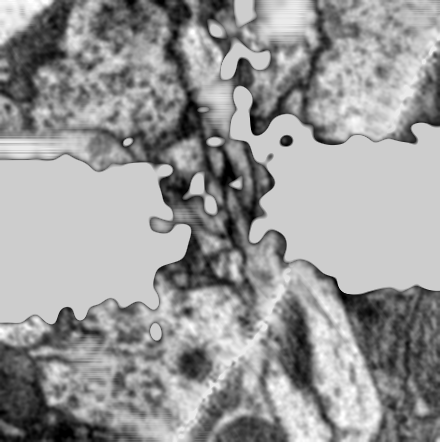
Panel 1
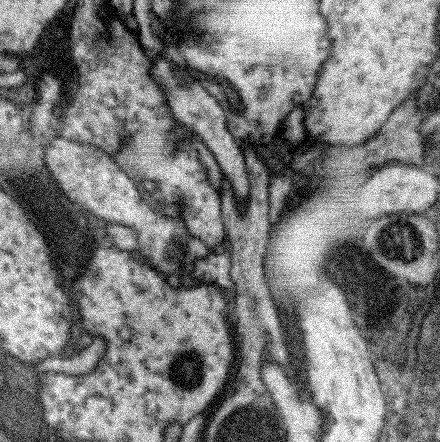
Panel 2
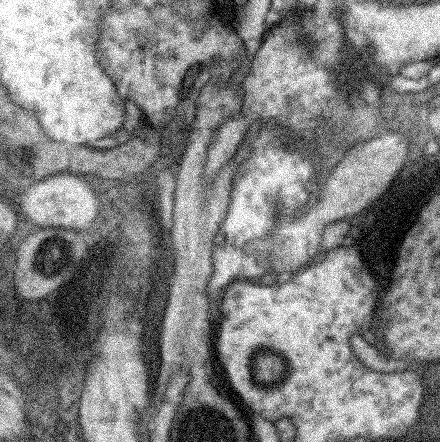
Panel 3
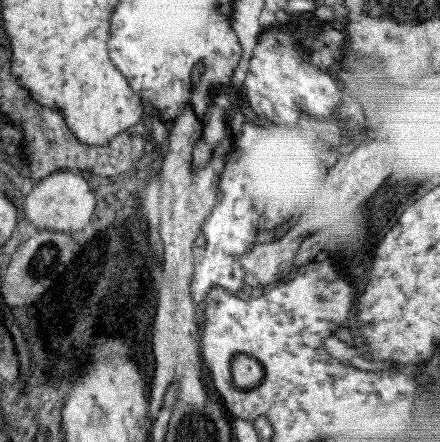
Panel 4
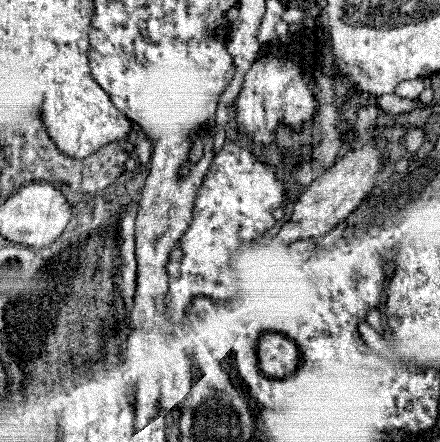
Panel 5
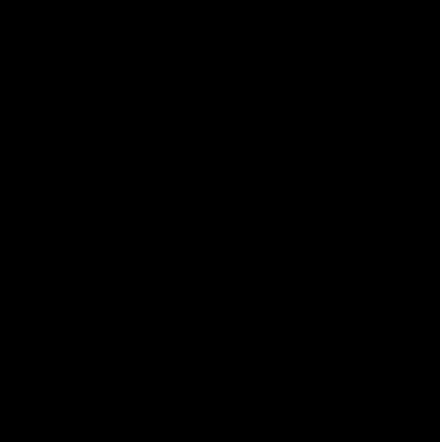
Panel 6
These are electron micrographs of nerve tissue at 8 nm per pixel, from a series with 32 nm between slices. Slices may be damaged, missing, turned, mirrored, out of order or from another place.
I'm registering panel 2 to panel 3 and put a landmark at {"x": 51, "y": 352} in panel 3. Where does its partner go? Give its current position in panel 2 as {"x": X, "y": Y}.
{"x": 410, "y": 349}

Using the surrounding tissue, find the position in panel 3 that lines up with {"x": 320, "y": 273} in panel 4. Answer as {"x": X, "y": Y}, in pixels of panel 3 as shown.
{"x": 348, "y": 260}

